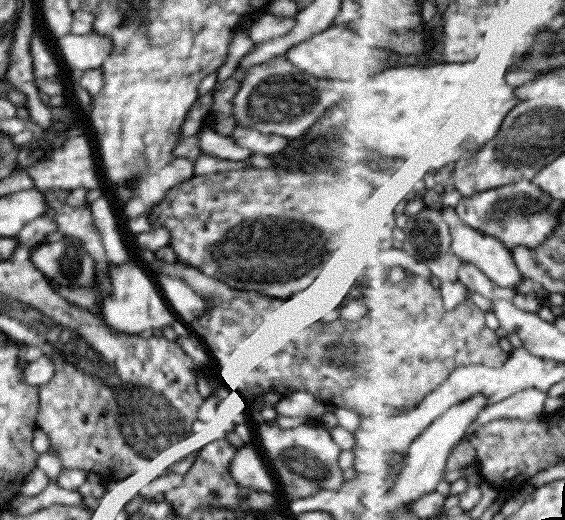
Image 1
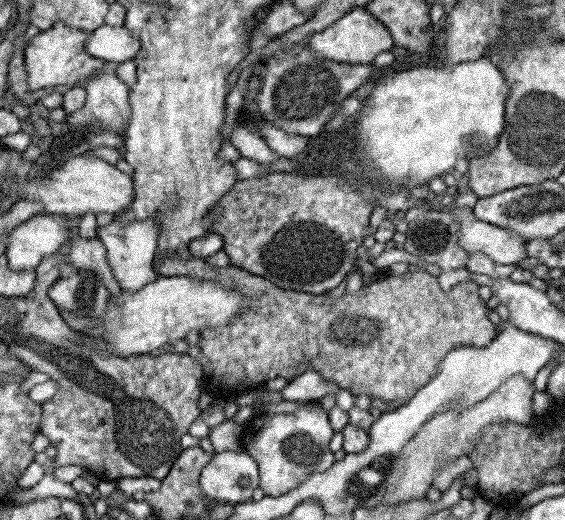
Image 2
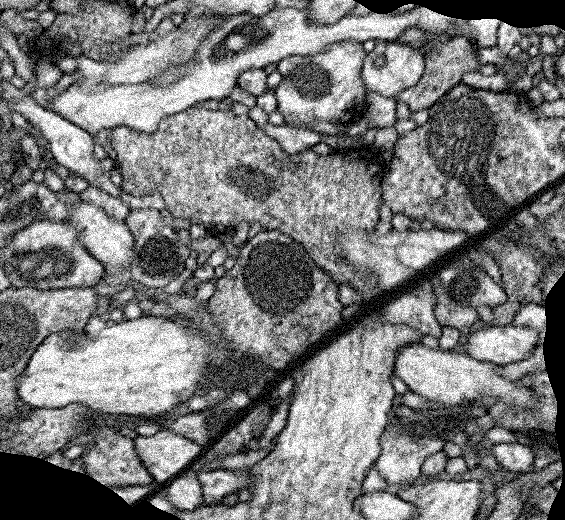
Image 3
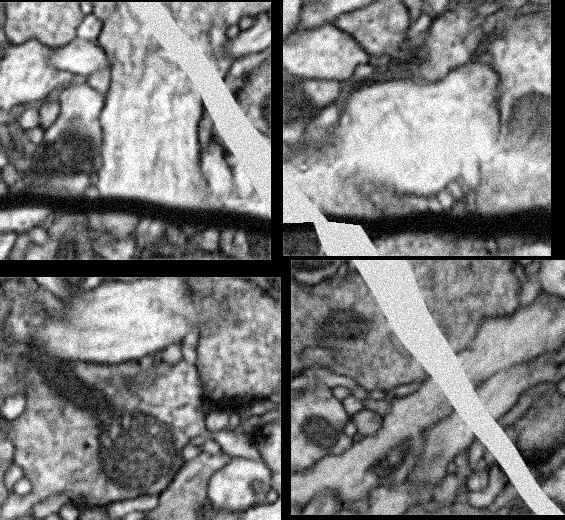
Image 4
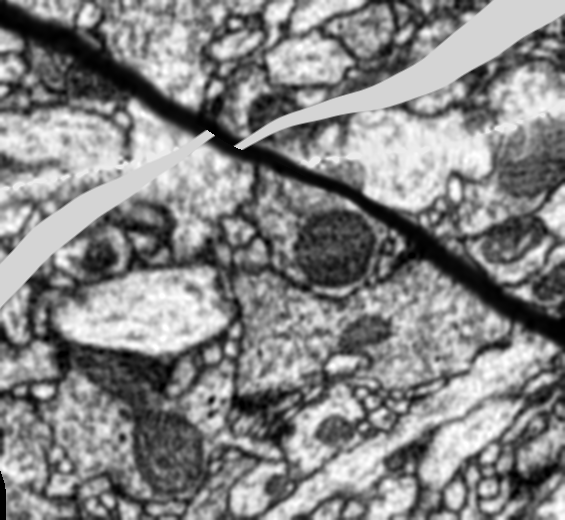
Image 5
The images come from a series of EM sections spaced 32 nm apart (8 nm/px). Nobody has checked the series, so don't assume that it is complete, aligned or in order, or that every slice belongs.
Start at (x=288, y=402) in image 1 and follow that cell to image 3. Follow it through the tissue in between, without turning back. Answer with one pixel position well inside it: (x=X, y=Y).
(x=292, y=139)

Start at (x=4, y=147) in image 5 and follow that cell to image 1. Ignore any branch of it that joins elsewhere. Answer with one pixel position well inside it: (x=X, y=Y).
(x=83, y=162)

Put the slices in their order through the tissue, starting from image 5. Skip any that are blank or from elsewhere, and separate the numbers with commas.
5, 4, 3, 2, 1

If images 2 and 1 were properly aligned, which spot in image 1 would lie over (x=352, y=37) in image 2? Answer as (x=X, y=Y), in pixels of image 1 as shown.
(x=328, y=54)

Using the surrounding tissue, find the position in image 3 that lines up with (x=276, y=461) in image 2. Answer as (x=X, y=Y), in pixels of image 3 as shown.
(x=340, y=74)

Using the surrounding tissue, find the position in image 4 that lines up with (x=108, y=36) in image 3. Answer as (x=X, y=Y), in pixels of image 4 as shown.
(x=533, y=414)

